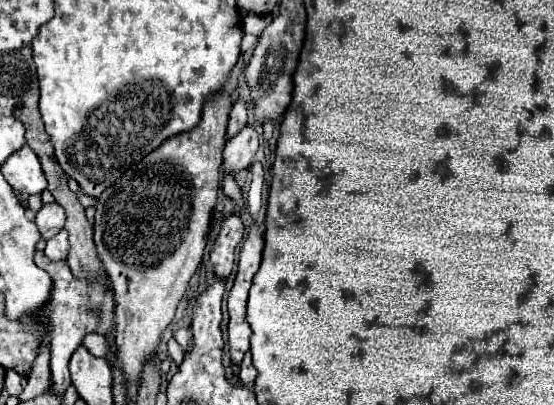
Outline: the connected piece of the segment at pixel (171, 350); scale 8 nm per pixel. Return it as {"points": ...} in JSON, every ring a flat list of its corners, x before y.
{"points":[[171,338,167,344,169,357,179,366,184,359,184,349,176,342,174,338]]}

